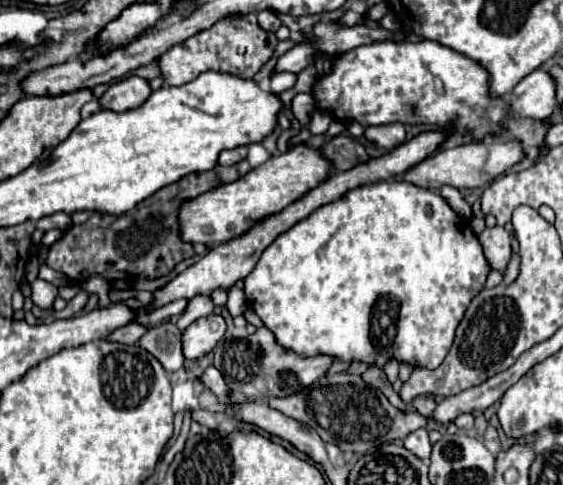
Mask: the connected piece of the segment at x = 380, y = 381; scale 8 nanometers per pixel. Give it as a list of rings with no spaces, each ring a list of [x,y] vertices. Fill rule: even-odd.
[[[369,366],[369,370],[363,374],[363,380],[365,380],[367,384],[371,384],[371,386],[377,386],[377,388],[379,388],[387,398],[389,398],[389,402],[391,402],[393,406],[397,406],[399,410],[403,410],[403,408],[405,408],[405,404],[401,402],[399,394],[393,390],[391,382],[387,380],[387,376],[385,376],[383,368],[379,368],[379,366]]]

